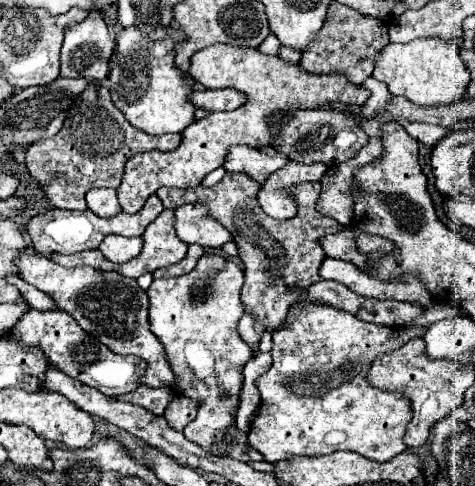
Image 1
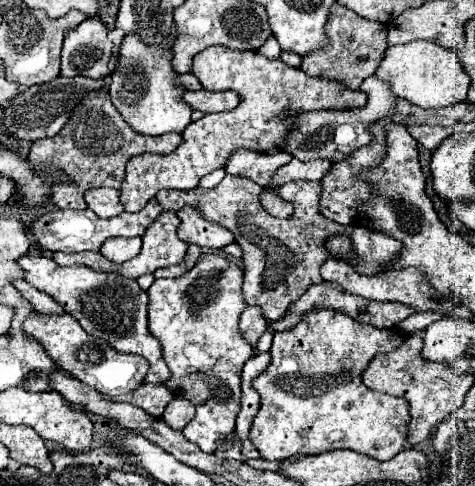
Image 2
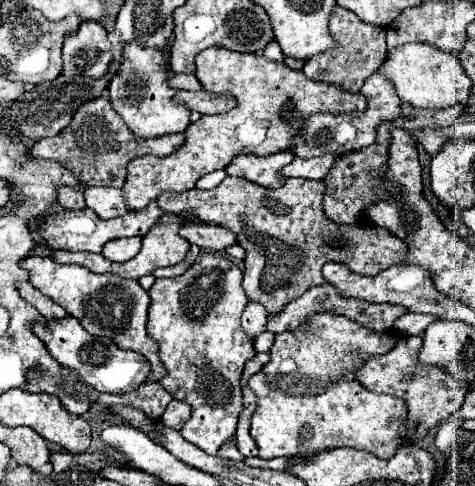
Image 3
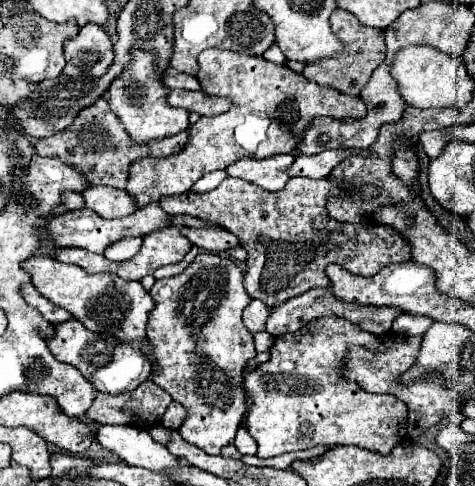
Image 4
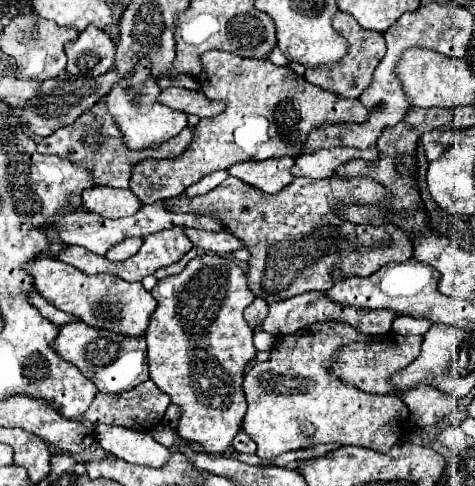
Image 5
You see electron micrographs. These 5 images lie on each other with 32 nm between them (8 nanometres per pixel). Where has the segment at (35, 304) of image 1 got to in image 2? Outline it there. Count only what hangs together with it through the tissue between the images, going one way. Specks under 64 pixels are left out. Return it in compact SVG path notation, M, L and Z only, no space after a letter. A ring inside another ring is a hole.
M12 280L12 284L18 288L18 292L22 294L22 298L26 298L32 308L36 312L60 312L60 304L56 304L48 294L36 290L34 286L30 286L26 280Z

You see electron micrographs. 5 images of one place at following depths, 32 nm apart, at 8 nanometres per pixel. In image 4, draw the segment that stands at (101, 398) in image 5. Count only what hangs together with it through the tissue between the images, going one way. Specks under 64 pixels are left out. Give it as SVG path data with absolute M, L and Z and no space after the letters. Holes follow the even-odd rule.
M146 380L132 392L118 396L98 394L86 416L102 424L130 424L130 414L138 414L146 426L156 426L170 402L172 398L168 392L152 380Z

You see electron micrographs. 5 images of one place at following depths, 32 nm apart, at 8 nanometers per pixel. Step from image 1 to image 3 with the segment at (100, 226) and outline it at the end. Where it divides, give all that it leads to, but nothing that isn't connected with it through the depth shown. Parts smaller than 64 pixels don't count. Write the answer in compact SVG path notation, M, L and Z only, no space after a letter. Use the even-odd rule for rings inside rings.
M152 200L144 210L140 212L126 212L124 216L112 218L112 220L102 220L92 212L90 208L82 210L62 210L54 214L46 214L40 220L38 234L44 240L44 244L52 250L68 250L68 252L78 252L78 250L88 250L88 252L102 252L102 246L108 240L122 238L122 236L144 236L162 216L162 208Z

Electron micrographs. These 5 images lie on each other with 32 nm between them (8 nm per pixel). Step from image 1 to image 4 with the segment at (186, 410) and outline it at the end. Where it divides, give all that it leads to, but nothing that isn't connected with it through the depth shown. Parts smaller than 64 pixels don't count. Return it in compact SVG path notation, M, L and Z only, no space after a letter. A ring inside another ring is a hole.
M170 402L170 406L166 408L166 414L162 416L162 426L170 428L170 430L178 430L182 426L186 418L186 408L178 402Z

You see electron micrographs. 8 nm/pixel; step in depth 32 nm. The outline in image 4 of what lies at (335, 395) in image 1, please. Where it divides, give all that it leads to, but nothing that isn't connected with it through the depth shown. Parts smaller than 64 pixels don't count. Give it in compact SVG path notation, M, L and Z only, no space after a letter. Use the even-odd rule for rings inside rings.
M322 316L296 334L276 336L270 360L244 380L244 388L252 396L248 432L258 444L258 456L272 458L312 446L358 446L388 456L394 446L404 442L406 404L396 396L366 392L340 372L350 346L380 352L382 344L382 336L370 334L338 316Z

